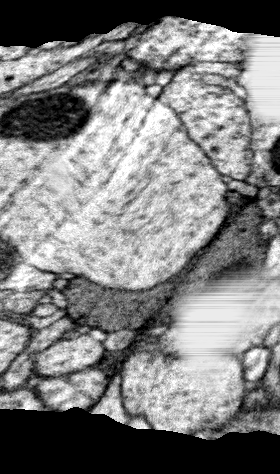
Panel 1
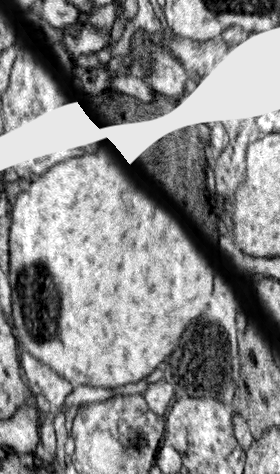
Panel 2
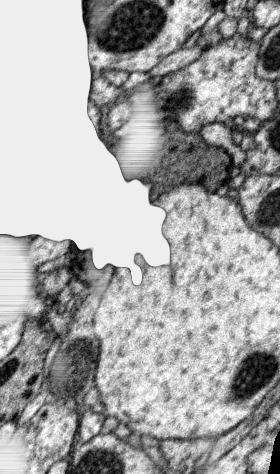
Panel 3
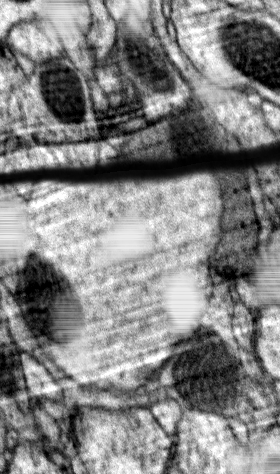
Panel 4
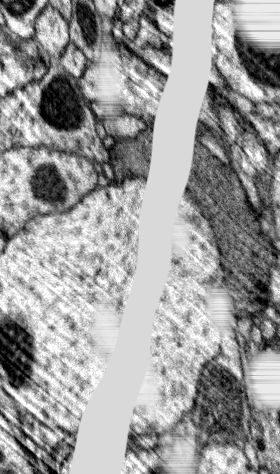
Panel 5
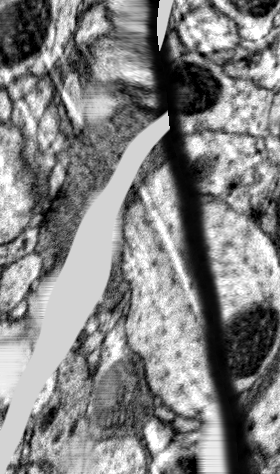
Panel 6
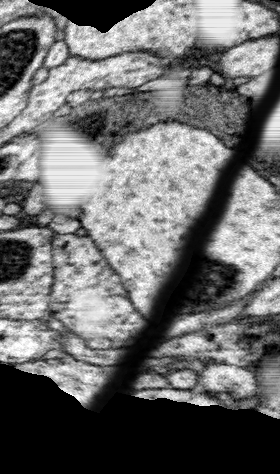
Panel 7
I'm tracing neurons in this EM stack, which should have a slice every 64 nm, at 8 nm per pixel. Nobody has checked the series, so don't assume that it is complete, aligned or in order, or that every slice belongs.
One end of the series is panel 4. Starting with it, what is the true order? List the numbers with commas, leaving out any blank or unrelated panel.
4, 7, 1, 2, 6, 5, 3

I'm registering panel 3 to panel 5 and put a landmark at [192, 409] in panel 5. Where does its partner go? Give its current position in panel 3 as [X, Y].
[93, 386]

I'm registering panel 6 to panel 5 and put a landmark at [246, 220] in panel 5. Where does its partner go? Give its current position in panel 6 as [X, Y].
[75, 196]

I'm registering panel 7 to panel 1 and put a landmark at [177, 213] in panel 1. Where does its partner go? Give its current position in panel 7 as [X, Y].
[129, 197]

